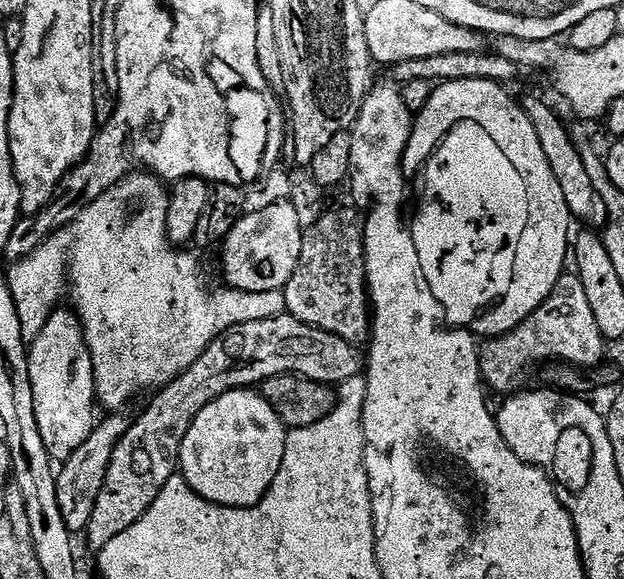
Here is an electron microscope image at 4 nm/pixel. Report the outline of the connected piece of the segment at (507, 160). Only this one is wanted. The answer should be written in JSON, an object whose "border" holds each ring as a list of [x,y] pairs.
{"border":[[[454,80],[439,83],[433,89],[426,108],[415,115],[412,124],[412,135],[404,153],[405,159],[428,158],[424,162],[424,195],[420,198],[420,207],[416,210],[416,219],[411,219],[412,239],[418,248],[418,260],[422,264],[422,276],[426,276],[426,284],[430,284],[430,292],[434,292],[434,300],[438,300],[442,318],[449,327],[468,328],[472,321],[483,310],[491,308],[495,302],[504,301],[504,311],[500,314],[500,334],[509,334],[522,320],[526,320],[554,292],[561,274],[565,273],[564,261],[570,258],[570,234],[568,229],[574,223],[574,216],[568,210],[566,196],[562,196],[562,188],[558,180],[554,180],[554,171],[550,169],[550,160],[546,160],[546,152],[542,152],[542,144],[538,144],[538,132],[534,132],[534,124],[530,124],[530,116],[519,101],[515,102],[507,94],[505,87],[490,80]]]}

